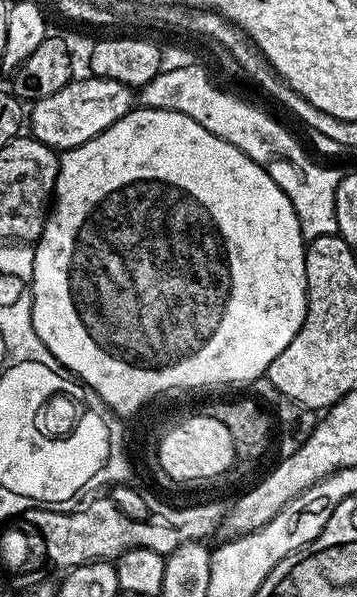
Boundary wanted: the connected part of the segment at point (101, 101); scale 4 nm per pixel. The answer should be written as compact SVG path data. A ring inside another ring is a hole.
M84 77L59 88L55 96L38 98L32 103L33 110L31 106L27 114L27 126L33 129L30 130L32 137L38 138L43 145L52 146L58 152L73 150L111 128L111 124L134 109L135 94L127 84L119 84L119 80Z

